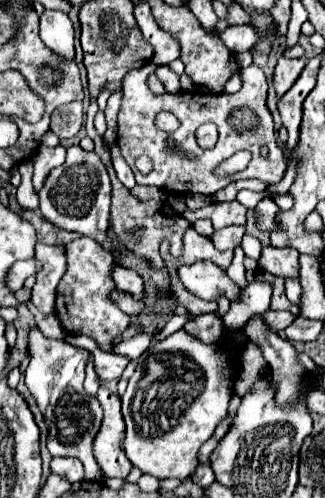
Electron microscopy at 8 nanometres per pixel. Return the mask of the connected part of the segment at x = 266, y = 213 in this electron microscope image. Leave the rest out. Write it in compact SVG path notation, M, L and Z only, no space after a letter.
M262 199L256 205L256 221L258 227L264 231L274 231L276 229L276 213L278 213L278 205L272 199Z

